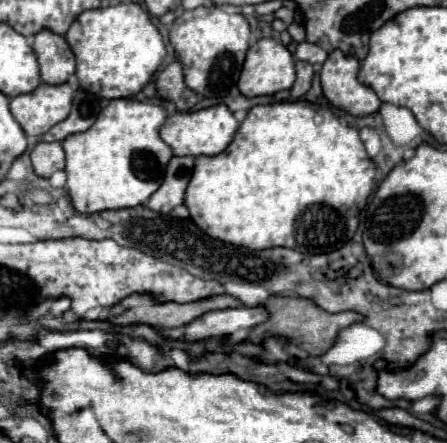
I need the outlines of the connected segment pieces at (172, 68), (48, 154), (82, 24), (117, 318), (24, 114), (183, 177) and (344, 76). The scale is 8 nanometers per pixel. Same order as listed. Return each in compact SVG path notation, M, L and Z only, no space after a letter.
M172 61L158 73L156 87L160 97L172 101L178 111L188 111L198 103L198 95L184 83L184 69L180 61Z
M38 141L38 145L30 153L36 175L50 177L54 171L64 169L64 149L60 141Z
M118 3L80 13L66 31L66 41L76 55L80 89L98 95L100 99L134 97L166 57L160 31L138 3Z
M134 293L132 297L126 297L124 301L120 301L118 305L114 305L114 309L106 315L112 323L116 325L130 325L130 323L148 323L148 325L154 325L158 329L174 329L174 327L180 327L180 325L186 325L194 319L198 319L200 315L208 313L208 311L214 311L214 309L226 309L226 307L240 307L242 301L238 301L236 297L232 295L216 295L216 297L206 297L206 299L200 299L200 301L192 301L192 303L174 303L174 301L166 301L166 303L158 303L158 301L152 301L152 295L150 293Z
M42 83L32 93L12 97L10 111L26 135L42 137L48 129L68 117L72 97L74 89L68 83Z
M172 157L166 169L164 183L152 197L148 199L148 207L152 211L170 213L174 207L184 203L184 191L192 177L194 157Z
M338 49L328 55L320 71L320 83L326 99L344 109L350 115L362 117L376 113L380 109L380 99L376 93L356 79L360 63L356 57L340 53Z

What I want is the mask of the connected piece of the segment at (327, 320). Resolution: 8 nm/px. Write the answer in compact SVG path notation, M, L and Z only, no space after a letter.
M274 295L274 297L268 299L268 303L264 307L270 311L270 317L262 325L258 325L250 333L248 339L252 343L260 343L268 335L280 335L280 337L286 337L288 341L294 341L296 337L302 337L302 349L308 355L314 355L314 357L324 355L334 345L338 331L346 329L348 325L354 325L354 323L364 321L364 315L360 315L356 311L344 311L344 313L332 315L332 313L326 313L324 309L320 309L314 301L302 299L302 297L282 297L282 295Z

